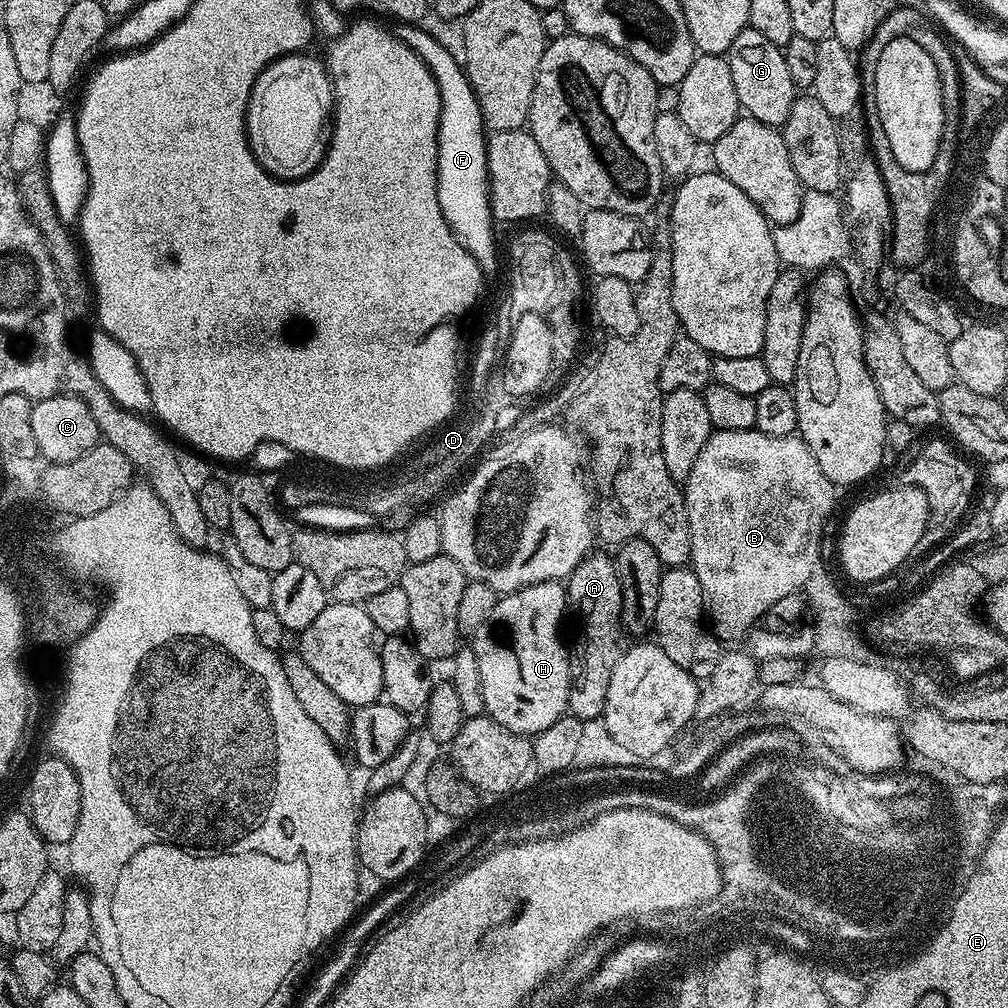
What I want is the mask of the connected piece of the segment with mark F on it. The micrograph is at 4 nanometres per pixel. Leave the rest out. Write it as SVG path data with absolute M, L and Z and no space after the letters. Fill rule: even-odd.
M403 22L395 25L396 36L430 70L434 82L438 82L438 94L440 95L440 121L438 122L438 154L436 155L436 185L438 186L438 206L442 206L442 214L450 226L450 230L462 242L462 246L478 262L478 266L488 278L492 278L496 271L502 266L502 256L496 253L496 228L497 225L492 219L492 207L488 197L488 163L486 162L486 150L488 142L486 139L486 129L482 110L478 106L478 98L474 98L474 90L470 86L467 74L464 73L463 63L439 40L436 36L431 36L426 29L420 28L419 23L405 24Z

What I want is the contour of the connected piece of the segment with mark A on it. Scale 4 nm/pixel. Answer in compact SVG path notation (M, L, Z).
M599 550L589 554L566 577L566 604L571 611L573 608L580 612L581 624L576 645L570 648L572 685L568 687L568 712L585 722L599 721L604 714L611 675L622 653L622 586L618 582L615 559L611 555L603 556Z

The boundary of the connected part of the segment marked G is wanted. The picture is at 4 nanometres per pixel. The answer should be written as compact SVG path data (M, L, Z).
M749 26L742 30L742 34L738 34L738 38L734 38L728 47L726 59L730 74L734 74L734 91L738 93L741 109L772 128L783 126L790 114L790 106L798 95L794 78L790 78L790 70L786 67L783 48Z

